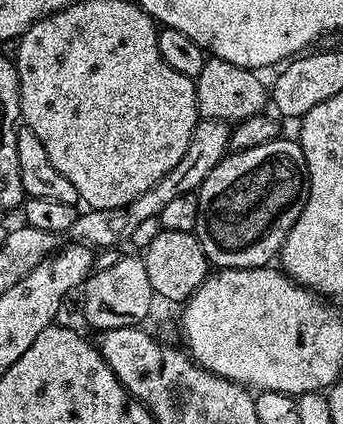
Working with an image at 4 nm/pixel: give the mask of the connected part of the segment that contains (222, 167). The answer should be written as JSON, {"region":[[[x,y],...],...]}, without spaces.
{"region":[[[279,137],[268,141],[268,145],[256,145],[256,149],[230,151],[198,188],[198,216],[194,231],[215,268],[265,267],[279,258],[292,225],[296,225],[296,217],[300,217],[304,209],[308,190],[302,144],[290,139]]]}

